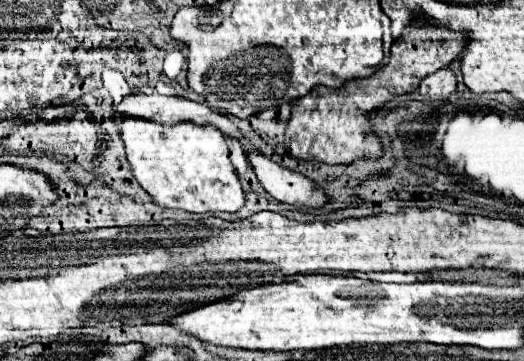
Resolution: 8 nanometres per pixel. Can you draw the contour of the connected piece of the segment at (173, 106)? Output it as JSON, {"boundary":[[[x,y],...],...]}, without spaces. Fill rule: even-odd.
{"boundary":[[[136,93],[136,95],[128,95],[120,105],[114,107],[114,115],[116,117],[126,117],[126,115],[128,117],[142,117],[142,119],[160,121],[160,123],[166,123],[166,125],[174,125],[178,121],[194,121],[198,125],[210,123],[210,125],[218,127],[224,135],[230,135],[230,137],[238,139],[240,143],[244,139],[226,115],[214,113],[210,107],[206,107],[202,103],[196,103],[196,101],[190,101],[190,99],[184,99],[184,97],[166,97],[166,95],[160,95],[160,93]]]}

